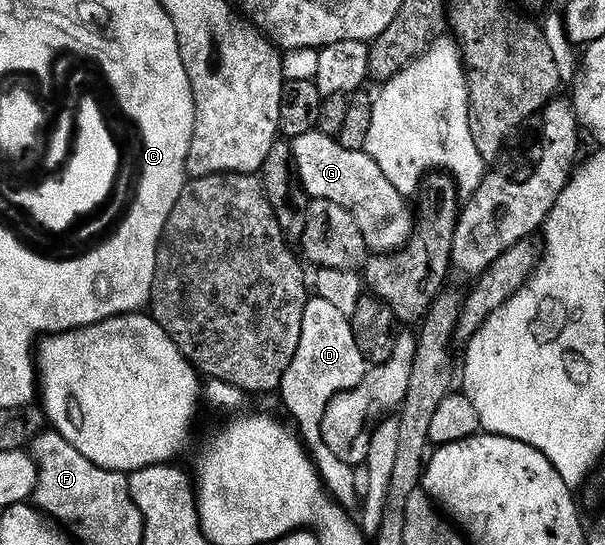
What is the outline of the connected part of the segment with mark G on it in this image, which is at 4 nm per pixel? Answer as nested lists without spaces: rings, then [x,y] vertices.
[[[318,129],[294,139],[293,149],[299,185],[312,199],[324,198],[349,211],[365,236],[368,251],[389,254],[406,244],[413,229],[412,207],[407,207],[408,199],[385,180],[385,172],[366,152],[345,148]]]

